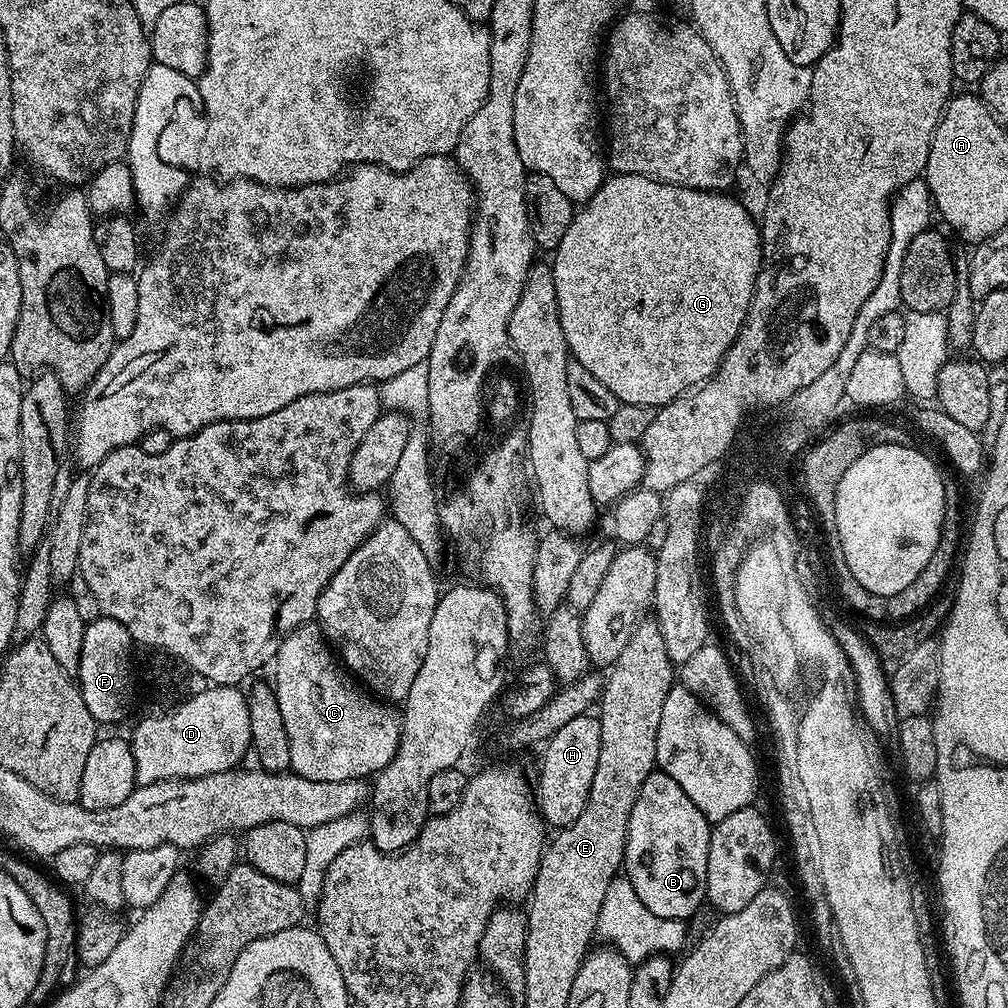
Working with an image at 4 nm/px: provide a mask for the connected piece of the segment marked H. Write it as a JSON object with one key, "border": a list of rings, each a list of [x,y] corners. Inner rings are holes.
{"border":[[[585,714],[566,722],[558,734],[543,745],[544,761],[540,764],[540,781],[534,784],[534,804],[545,825],[559,830],[568,827],[582,814],[586,798],[590,794],[590,782],[594,782],[594,770],[598,766],[598,746],[602,738],[600,721],[595,715]]]}

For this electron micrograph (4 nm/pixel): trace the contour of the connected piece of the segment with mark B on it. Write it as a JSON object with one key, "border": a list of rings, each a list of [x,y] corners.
{"border":[[[654,770],[642,782],[634,810],[630,810],[622,872],[650,914],[688,922],[700,907],[705,907],[706,858],[712,830],[702,810],[690,802],[686,790],[670,774]]]}

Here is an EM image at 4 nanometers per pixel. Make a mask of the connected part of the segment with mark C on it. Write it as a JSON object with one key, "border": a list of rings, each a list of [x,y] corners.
{"border":[[[319,623],[303,624],[285,635],[275,668],[278,706],[290,734],[291,771],[297,776],[314,782],[362,780],[375,777],[394,758],[400,745],[401,713],[365,691],[341,667]]]}

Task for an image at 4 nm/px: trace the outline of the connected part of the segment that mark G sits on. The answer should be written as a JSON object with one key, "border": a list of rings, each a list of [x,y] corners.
{"border":[[[612,174],[604,180],[603,184],[587,203],[583,205],[573,215],[570,226],[566,230],[566,234],[562,237],[562,242],[555,248],[554,258],[551,257],[552,273],[554,274],[554,290],[558,294],[558,314],[562,322],[562,334],[566,334],[566,342],[571,359],[576,360],[582,366],[586,366],[586,370],[590,370],[590,374],[594,374],[594,378],[598,378],[598,382],[602,382],[602,386],[606,386],[606,390],[610,390],[610,394],[614,394],[614,398],[618,398],[621,404],[633,404],[634,406],[646,406],[647,408],[655,408],[657,410],[664,407],[674,398],[678,398],[683,392],[687,392],[701,384],[706,380],[712,379],[716,375],[716,369],[720,363],[724,361],[736,338],[740,334],[740,329],[744,327],[744,319],[748,317],[748,307],[752,301],[752,294],[756,290],[756,276],[762,267],[762,241],[760,239],[760,224],[755,220],[753,213],[750,213],[743,207],[741,201],[735,195],[725,194],[720,190],[705,190],[702,188],[684,188],[681,184],[666,184],[659,180],[652,179],[651,176],[626,176],[623,174]]]}

